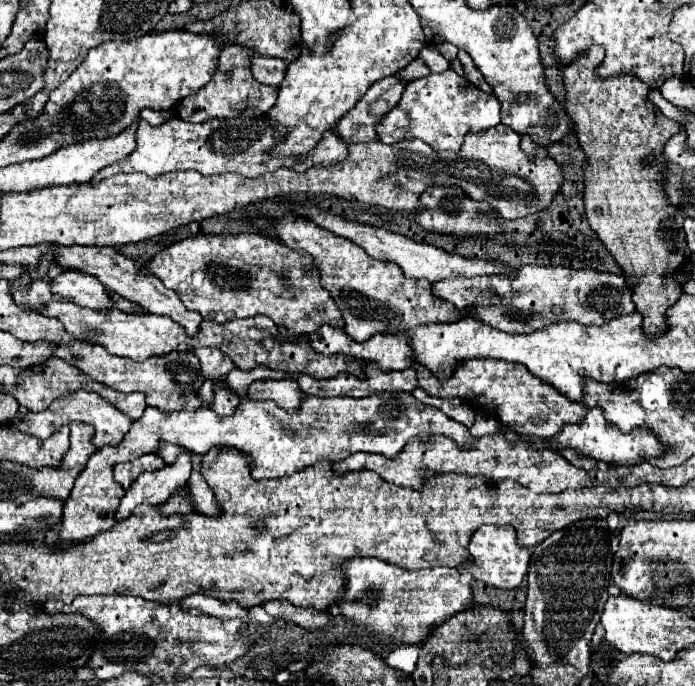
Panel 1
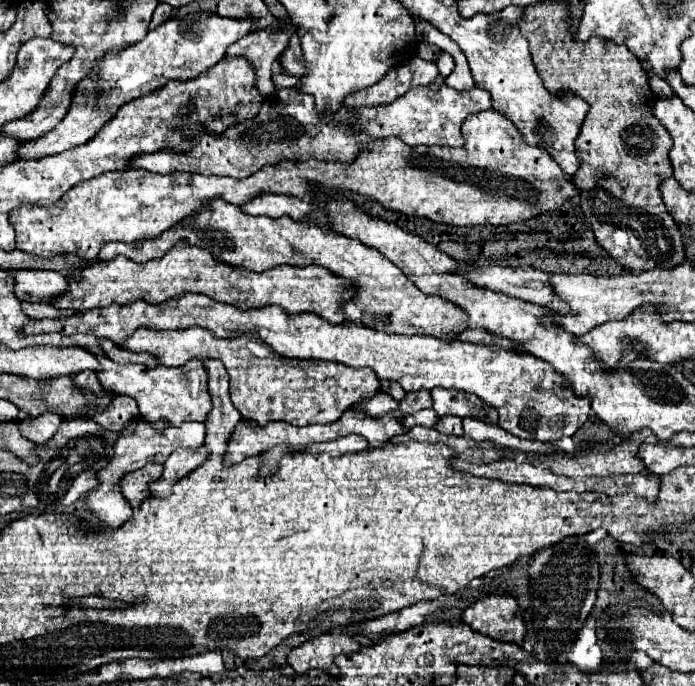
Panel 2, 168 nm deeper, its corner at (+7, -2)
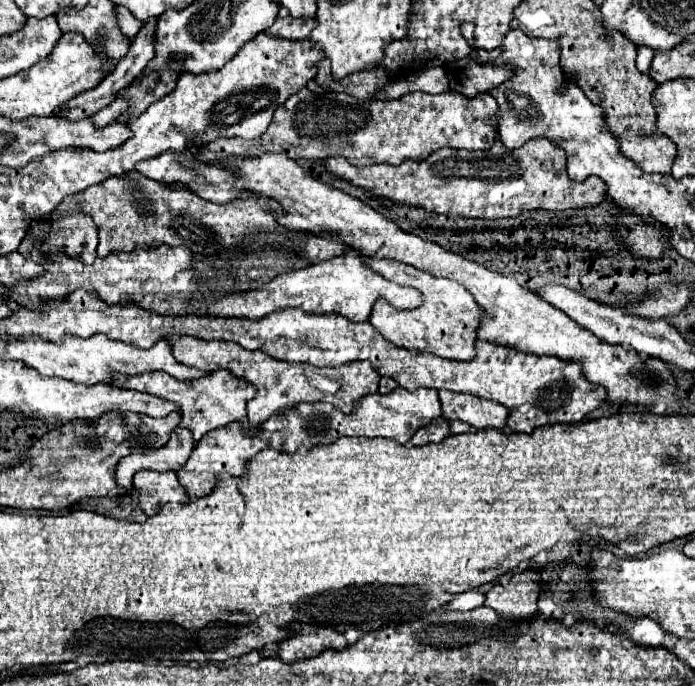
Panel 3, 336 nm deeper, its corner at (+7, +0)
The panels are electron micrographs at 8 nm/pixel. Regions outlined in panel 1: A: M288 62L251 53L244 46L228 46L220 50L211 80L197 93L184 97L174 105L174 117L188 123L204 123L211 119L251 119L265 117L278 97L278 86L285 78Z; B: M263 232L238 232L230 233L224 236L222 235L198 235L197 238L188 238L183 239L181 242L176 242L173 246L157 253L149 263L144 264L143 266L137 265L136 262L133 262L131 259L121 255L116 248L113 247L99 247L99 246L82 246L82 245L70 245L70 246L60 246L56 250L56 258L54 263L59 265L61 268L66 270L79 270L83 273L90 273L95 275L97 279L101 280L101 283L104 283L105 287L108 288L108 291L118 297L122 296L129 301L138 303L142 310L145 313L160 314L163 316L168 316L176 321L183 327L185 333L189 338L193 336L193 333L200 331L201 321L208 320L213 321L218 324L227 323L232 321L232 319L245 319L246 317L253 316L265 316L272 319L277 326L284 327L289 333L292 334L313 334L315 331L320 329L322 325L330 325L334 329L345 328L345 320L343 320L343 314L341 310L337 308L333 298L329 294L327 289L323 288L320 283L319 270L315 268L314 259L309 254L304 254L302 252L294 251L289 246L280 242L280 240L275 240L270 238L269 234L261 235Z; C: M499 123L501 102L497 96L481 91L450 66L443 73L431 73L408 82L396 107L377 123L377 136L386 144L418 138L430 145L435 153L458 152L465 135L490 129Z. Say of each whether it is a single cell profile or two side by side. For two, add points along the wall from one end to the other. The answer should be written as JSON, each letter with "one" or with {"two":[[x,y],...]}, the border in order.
{"A":{"two":[[251,53],[249,58],[250,73],[257,80],[265,84],[277,86]]},"B":{"two":[[143,265],[146,270],[154,274],[170,288],[187,308],[196,310],[204,319]]},"C":"one"}

